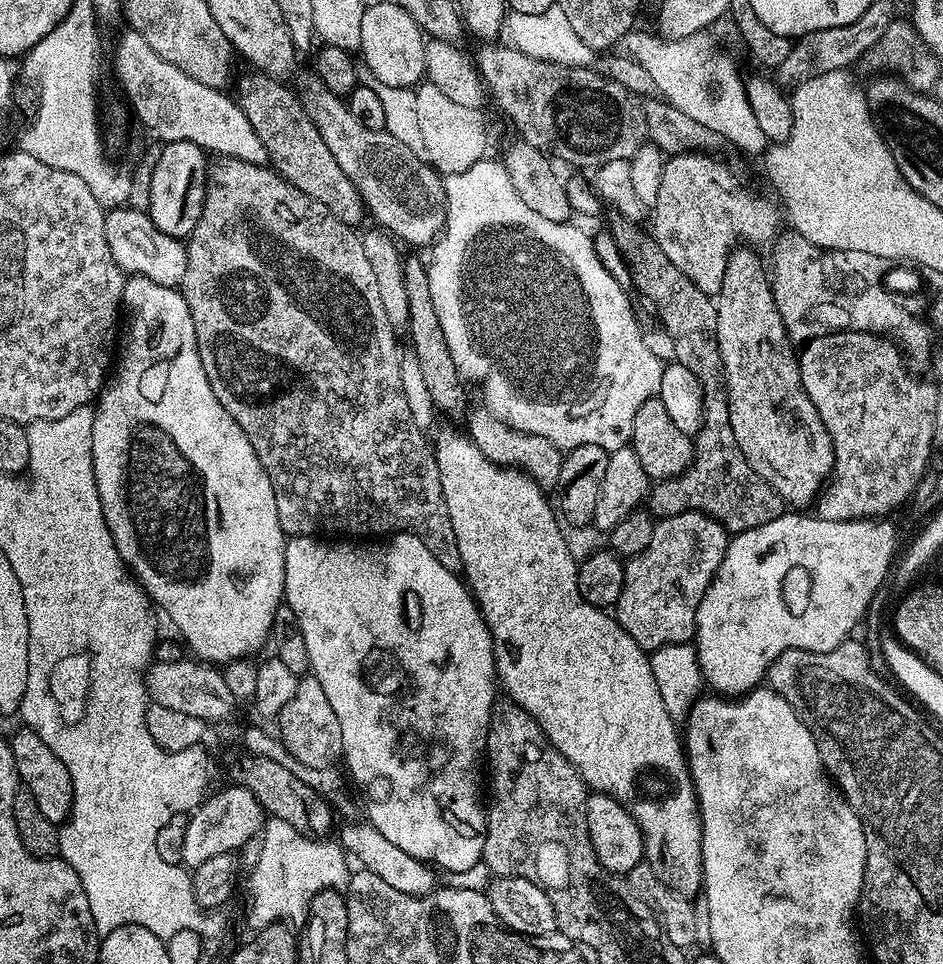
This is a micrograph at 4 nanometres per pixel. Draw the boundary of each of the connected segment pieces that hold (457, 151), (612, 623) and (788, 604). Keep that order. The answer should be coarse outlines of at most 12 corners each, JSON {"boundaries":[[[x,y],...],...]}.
{"boundaries":[[[415,92],[427,163],[444,176],[485,159],[481,109]],[[434,436],[496,675],[679,896],[702,824],[649,653],[537,480]],[[888,518],[735,533],[698,672],[751,692],[849,639],[897,559]]]}

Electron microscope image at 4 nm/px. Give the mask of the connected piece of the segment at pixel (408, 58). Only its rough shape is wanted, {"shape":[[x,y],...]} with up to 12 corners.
{"shape":[[369,3],[358,52],[388,88],[425,79],[425,33],[402,6]]}

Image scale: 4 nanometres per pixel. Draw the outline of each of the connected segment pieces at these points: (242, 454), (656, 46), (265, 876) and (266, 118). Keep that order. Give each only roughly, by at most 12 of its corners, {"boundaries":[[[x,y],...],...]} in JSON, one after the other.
{"boundaries":[[[128,276],[94,404],[114,546],[191,655],[255,657],[286,537],[184,295]],[[634,28],[621,49],[659,95],[746,154],[770,142],[743,75],[702,38],[702,68]],[[269,819],[248,876],[252,930],[303,917],[343,889],[335,839]],[[241,78],[238,103],[271,167],[343,224],[366,209],[301,97]]]}

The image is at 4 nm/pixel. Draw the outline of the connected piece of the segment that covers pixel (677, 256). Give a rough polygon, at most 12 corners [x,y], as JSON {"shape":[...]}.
{"shape":[[697,151],[664,161],[651,239],[698,290],[781,205]]}

